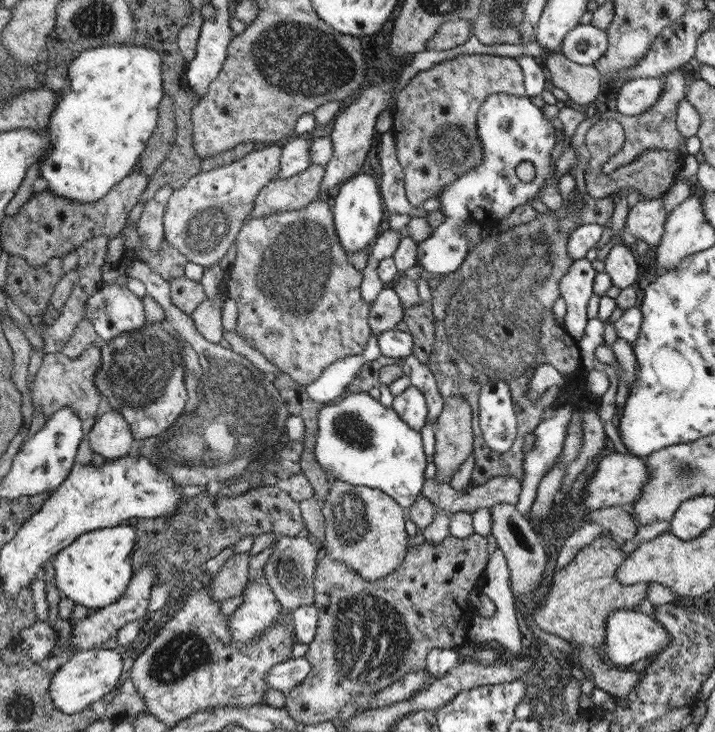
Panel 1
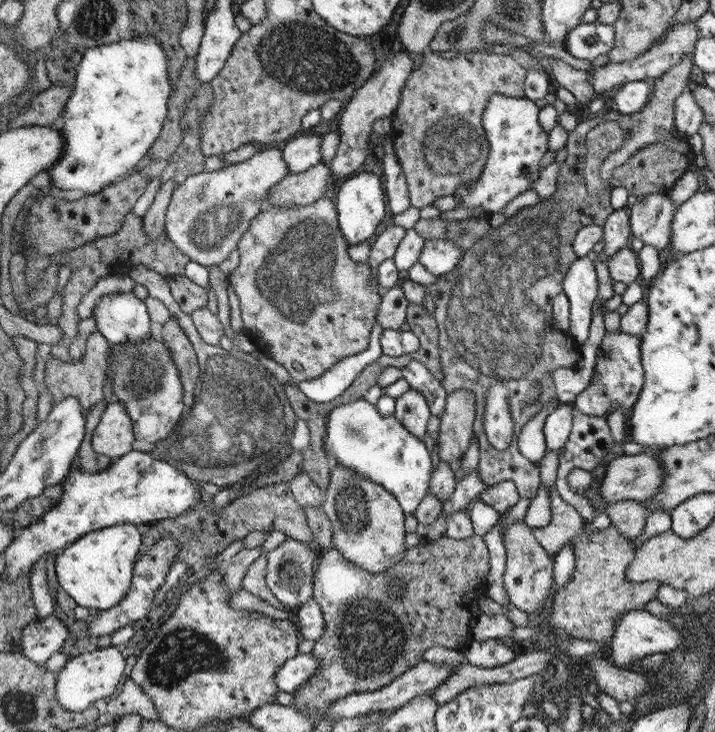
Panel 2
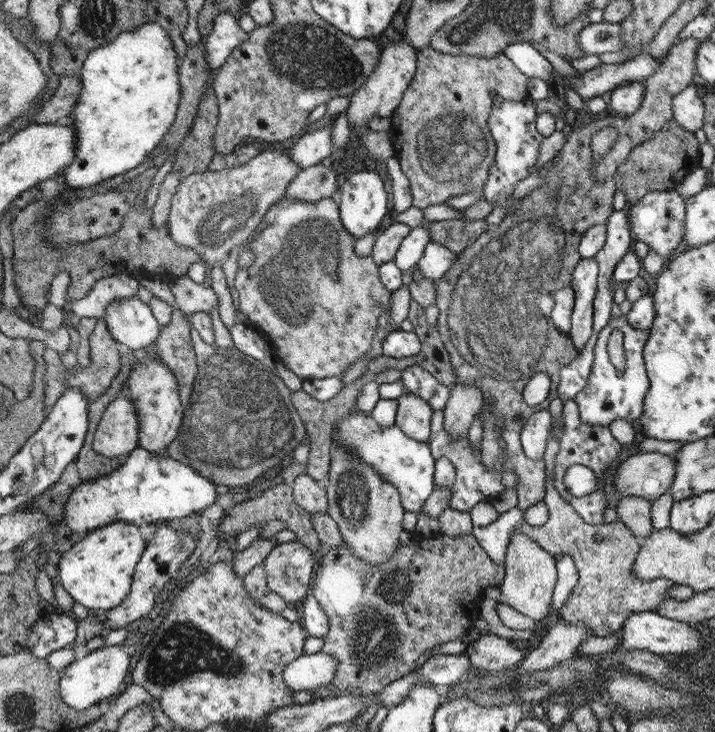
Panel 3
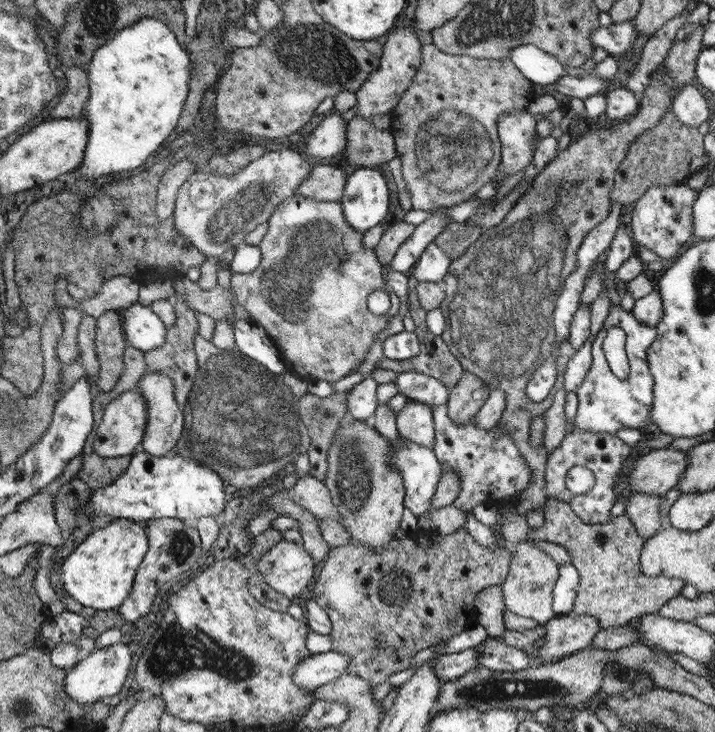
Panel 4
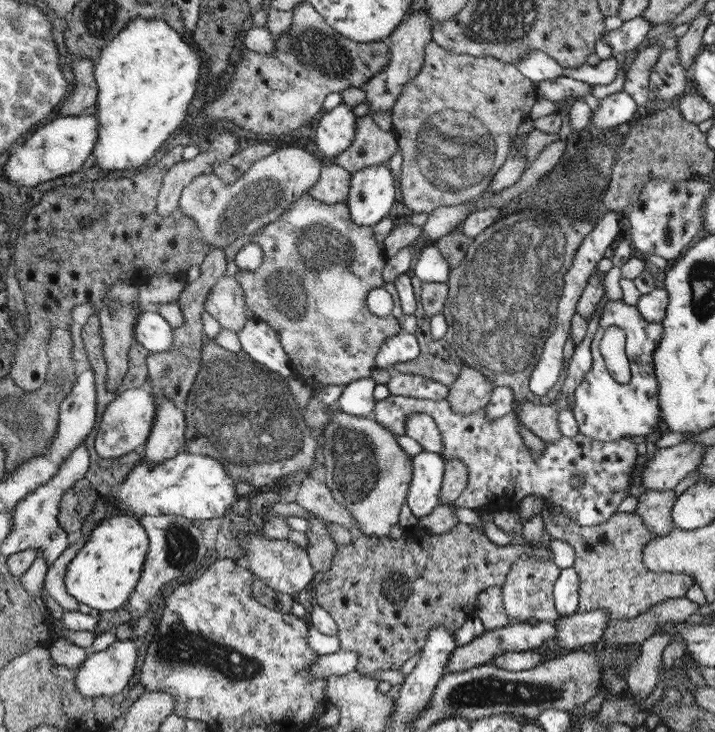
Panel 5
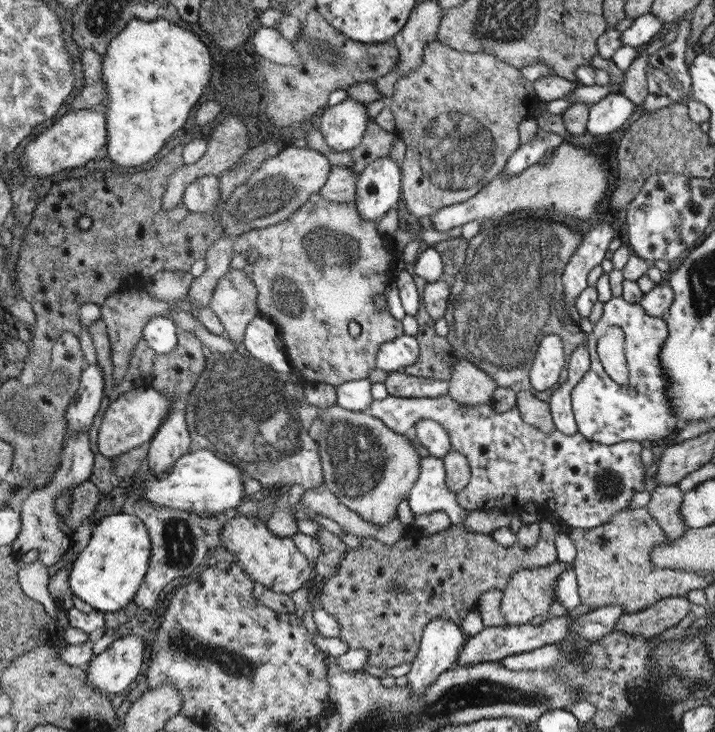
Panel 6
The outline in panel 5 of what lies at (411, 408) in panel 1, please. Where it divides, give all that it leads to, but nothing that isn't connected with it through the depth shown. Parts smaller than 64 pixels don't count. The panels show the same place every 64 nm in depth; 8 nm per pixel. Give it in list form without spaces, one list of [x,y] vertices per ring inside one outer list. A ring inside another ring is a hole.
[[[415,414],[407,420],[405,436],[413,438],[425,452],[441,454],[443,452],[443,438],[437,430],[437,424],[427,414]]]

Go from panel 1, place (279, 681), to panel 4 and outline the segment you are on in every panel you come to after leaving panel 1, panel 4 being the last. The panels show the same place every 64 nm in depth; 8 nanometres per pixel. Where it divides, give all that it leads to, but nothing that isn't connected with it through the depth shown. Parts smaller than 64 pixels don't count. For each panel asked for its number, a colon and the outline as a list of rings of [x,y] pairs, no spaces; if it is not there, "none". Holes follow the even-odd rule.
2: [[[299,654],[293,660],[287,660],[275,674],[275,684],[279,686],[279,692],[293,694],[303,684],[311,682],[321,668],[321,660],[313,654]]]
3: [[[303,654],[285,668],[285,682],[293,692],[315,692],[329,686],[339,670],[339,660],[331,654]]]
4: [[[325,652],[315,654],[301,662],[295,668],[295,682],[299,686],[305,686],[305,690],[315,690],[347,672],[351,664],[351,656],[343,652]]]

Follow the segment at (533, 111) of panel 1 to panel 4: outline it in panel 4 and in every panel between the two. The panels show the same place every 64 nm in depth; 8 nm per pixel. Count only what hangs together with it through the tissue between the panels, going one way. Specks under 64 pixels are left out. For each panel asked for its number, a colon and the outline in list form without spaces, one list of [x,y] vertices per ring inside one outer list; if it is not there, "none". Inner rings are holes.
2: [[[491,96],[485,112],[483,112],[483,130],[489,142],[489,158],[483,168],[483,176],[467,188],[455,192],[455,196],[463,198],[463,208],[475,208],[477,212],[483,210],[485,218],[489,214],[503,214],[503,208],[513,200],[517,194],[525,192],[531,180],[537,180],[541,168],[547,164],[547,136],[537,124],[537,112],[533,100],[527,98],[509,98],[509,96]],[[425,240],[423,252],[419,254],[419,264],[435,278],[445,276],[455,266],[459,266],[463,250],[453,246],[453,240]]]
3: [[[525,100],[525,102],[495,102],[495,108],[491,110],[491,118],[489,118],[489,130],[491,136],[495,140],[495,164],[491,164],[489,176],[487,176],[487,184],[483,186],[485,198],[491,200],[493,204],[501,204],[511,192],[513,186],[525,178],[537,160],[539,154],[539,144],[543,142],[543,136],[537,134],[535,130],[535,106],[533,100]],[[429,242],[427,248],[423,250],[423,258],[417,262],[417,270],[423,276],[423,280],[437,282],[451,270],[455,260],[457,256],[451,250],[437,242]]]
4: [[[527,110],[515,116],[499,118],[499,140],[503,144],[501,166],[497,168],[499,174],[505,172],[511,176],[531,162],[531,136],[535,130],[533,124],[533,116]],[[433,242],[425,248],[425,252],[415,262],[413,278],[417,278],[417,282],[437,284],[443,282],[443,278],[447,276],[449,266],[451,266],[451,258],[447,256],[447,252],[439,250],[439,246]]]

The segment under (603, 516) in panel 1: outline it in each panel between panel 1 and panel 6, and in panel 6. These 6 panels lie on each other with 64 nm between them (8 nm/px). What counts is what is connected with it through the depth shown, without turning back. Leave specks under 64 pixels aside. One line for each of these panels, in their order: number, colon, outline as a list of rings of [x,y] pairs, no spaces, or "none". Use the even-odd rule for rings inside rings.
2: [[[619,500],[607,506],[611,526],[615,526],[623,538],[635,540],[645,532],[647,504],[639,500]]]
3: [[[627,496],[617,502],[617,520],[623,520],[635,538],[641,542],[655,532],[651,526],[653,500],[643,496]]]
4: [[[633,494],[627,500],[625,516],[631,518],[633,526],[637,528],[637,534],[643,540],[671,526],[671,522],[667,518],[661,520],[661,514],[659,514],[659,506],[663,504],[663,498],[665,496],[655,496],[655,494]]]
5: [[[649,490],[639,496],[635,512],[643,518],[655,536],[667,536],[671,532],[677,532],[677,526],[671,518],[671,508],[675,502],[677,496],[673,490]]]
6: [[[659,486],[653,490],[651,500],[647,504],[649,512],[661,526],[661,532],[669,540],[683,538],[691,528],[681,516],[681,504],[683,504],[683,494],[679,486]]]

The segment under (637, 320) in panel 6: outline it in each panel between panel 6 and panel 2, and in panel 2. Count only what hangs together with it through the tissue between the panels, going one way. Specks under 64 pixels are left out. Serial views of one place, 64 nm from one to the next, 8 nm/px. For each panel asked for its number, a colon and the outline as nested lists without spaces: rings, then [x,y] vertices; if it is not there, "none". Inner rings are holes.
2: [[[605,328],[605,336],[599,346],[599,356],[595,362],[595,374],[583,392],[575,396],[571,402],[575,410],[579,410],[581,416],[587,418],[605,418],[613,412],[621,412],[625,418],[631,416],[635,410],[635,404],[639,404],[639,392],[643,390],[645,376],[643,376],[643,360],[641,360],[641,336],[629,334],[619,328]]]
3: [[[611,314],[605,328],[599,332],[595,350],[593,350],[593,366],[587,378],[587,386],[583,386],[577,396],[575,404],[579,410],[579,422],[591,428],[609,428],[613,420],[625,420],[633,428],[637,428],[639,420],[643,420],[643,406],[647,400],[647,392],[651,388],[649,374],[645,370],[645,346],[649,342],[649,330],[635,328],[625,314]],[[613,330],[623,332],[623,350],[625,350],[625,372],[619,374],[615,366],[609,364],[607,354],[607,340]]]
4: [[[613,304],[609,306],[603,328],[599,330],[599,334],[591,346],[593,364],[591,364],[585,380],[581,382],[581,386],[575,390],[577,414],[573,420],[575,420],[577,430],[589,432],[599,438],[599,436],[615,436],[619,430],[635,430],[635,432],[643,434],[651,428],[651,410],[655,408],[655,392],[653,392],[655,380],[653,380],[649,364],[647,364],[647,360],[649,360],[647,350],[657,340],[657,336],[659,336],[657,328],[639,322],[631,310],[625,310],[625,308],[613,306]],[[611,326],[617,326],[617,328],[625,330],[625,334],[627,334],[625,352],[627,352],[629,370],[631,370],[627,380],[619,380],[617,376],[613,376],[613,372],[609,370],[609,364],[605,360],[605,354],[601,350],[601,344]]]
5: [[[613,300],[603,306],[603,314],[599,316],[599,326],[591,342],[591,370],[585,374],[583,382],[575,388],[573,396],[573,418],[577,422],[579,434],[597,442],[617,442],[617,440],[631,440],[631,438],[645,438],[649,440],[655,432],[665,434],[663,426],[663,402],[659,402],[659,382],[655,376],[655,350],[663,340],[663,324],[649,322],[641,316],[637,306],[629,306],[623,300]],[[609,326],[617,326],[625,330],[625,354],[631,368],[631,380],[627,384],[615,382],[601,358],[599,340]]]

